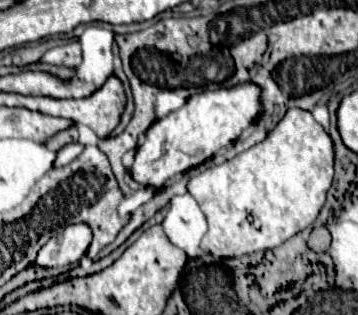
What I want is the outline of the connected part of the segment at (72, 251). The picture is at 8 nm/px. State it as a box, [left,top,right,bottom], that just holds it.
[36,224,92,266]

